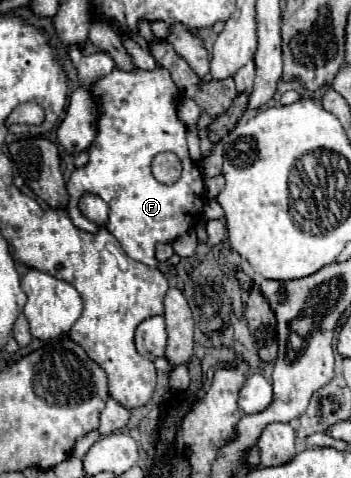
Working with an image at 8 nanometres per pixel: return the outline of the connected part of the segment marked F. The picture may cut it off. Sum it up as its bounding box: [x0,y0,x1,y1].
[67,66,205,268]

